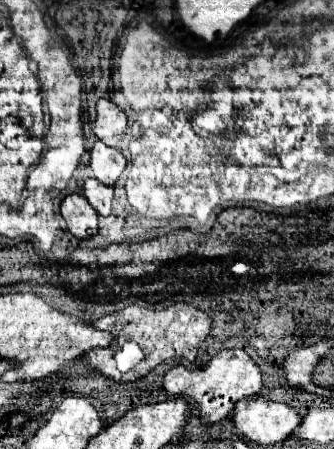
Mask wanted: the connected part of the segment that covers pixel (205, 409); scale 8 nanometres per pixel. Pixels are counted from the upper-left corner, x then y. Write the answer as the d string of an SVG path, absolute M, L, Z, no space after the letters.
M223 348L217 354L213 354L209 364L201 370L187 370L185 366L173 366L165 374L163 388L171 396L183 396L183 398L187 396L191 402L197 404L203 420L207 420L207 424L213 424L231 416L233 406L241 398L255 396L263 388L263 376L261 376L261 368L251 360L251 356L245 350Z

